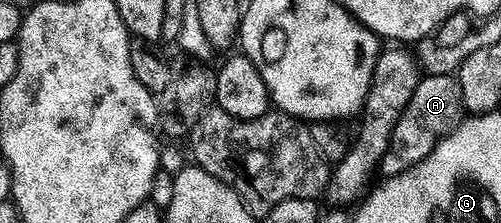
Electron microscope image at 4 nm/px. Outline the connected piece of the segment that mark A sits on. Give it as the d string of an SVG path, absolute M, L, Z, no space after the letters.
M426 73L419 81L416 91L412 91L412 99L397 114L392 131L391 141L384 151L380 164L383 178L395 177L408 167L420 163L434 149L439 148L443 137L463 120L464 108L461 101L461 89L457 76L448 73Z

